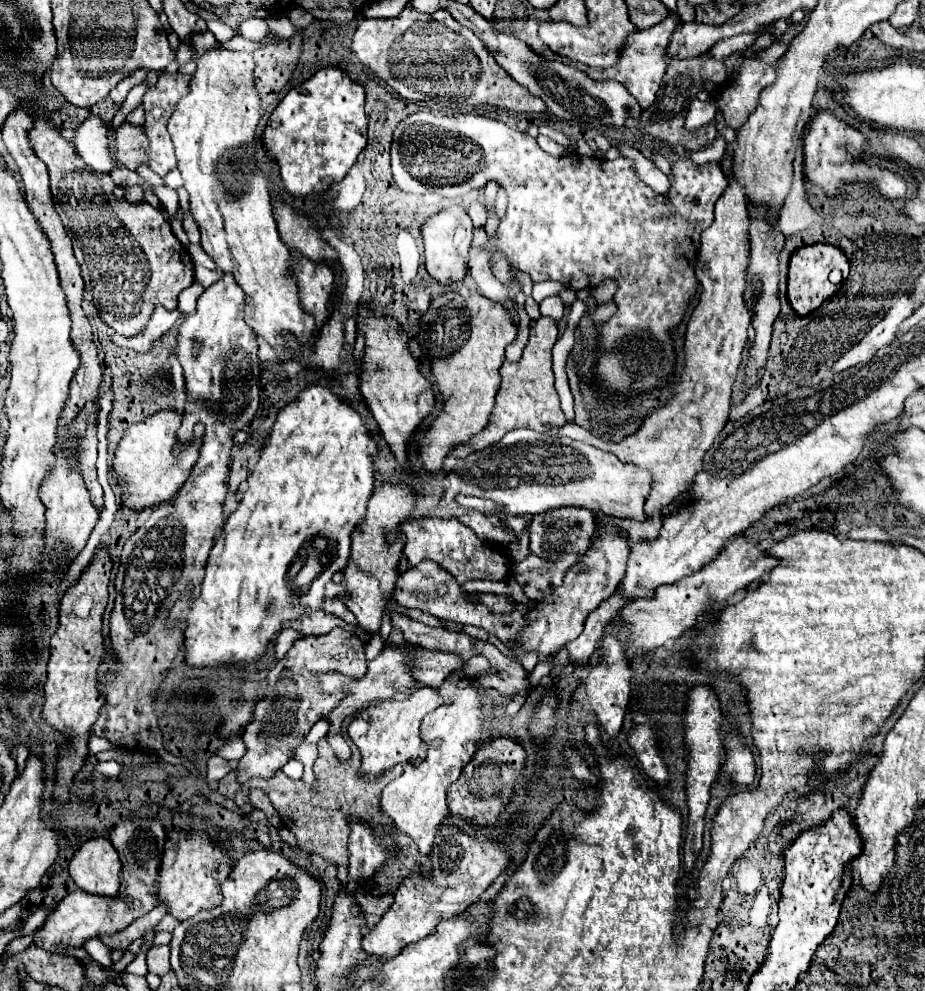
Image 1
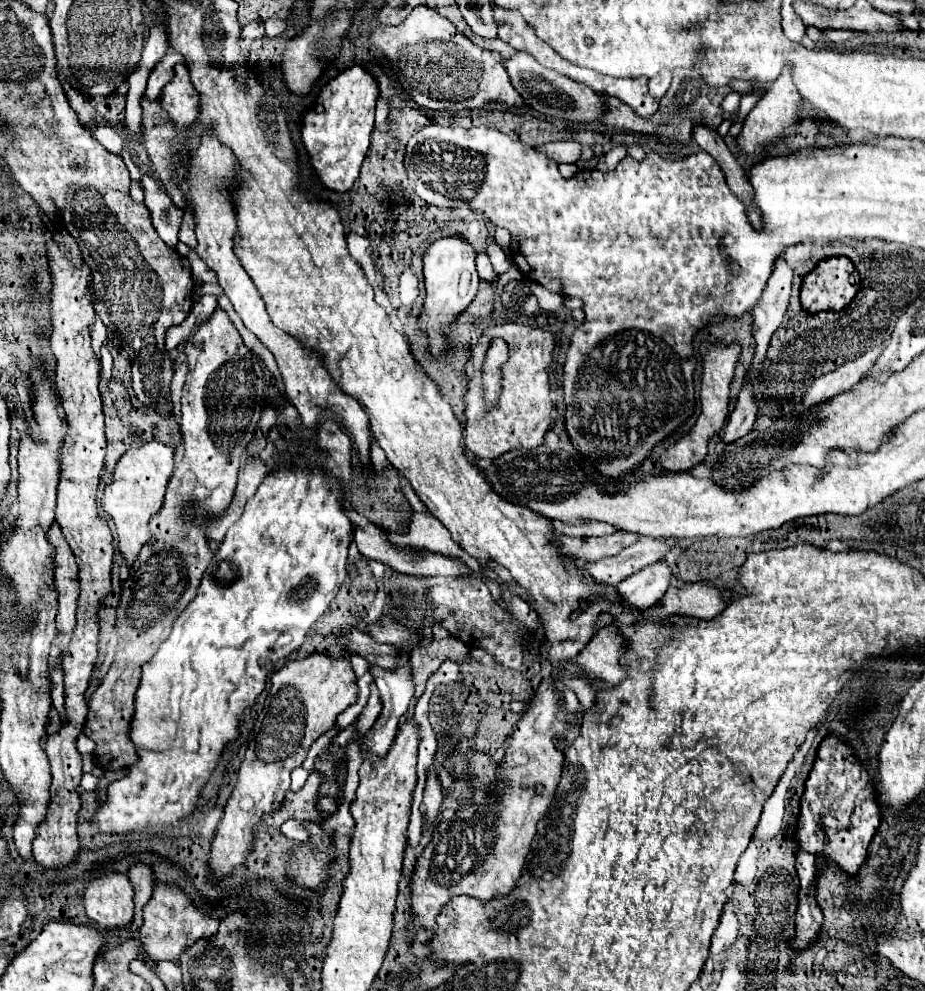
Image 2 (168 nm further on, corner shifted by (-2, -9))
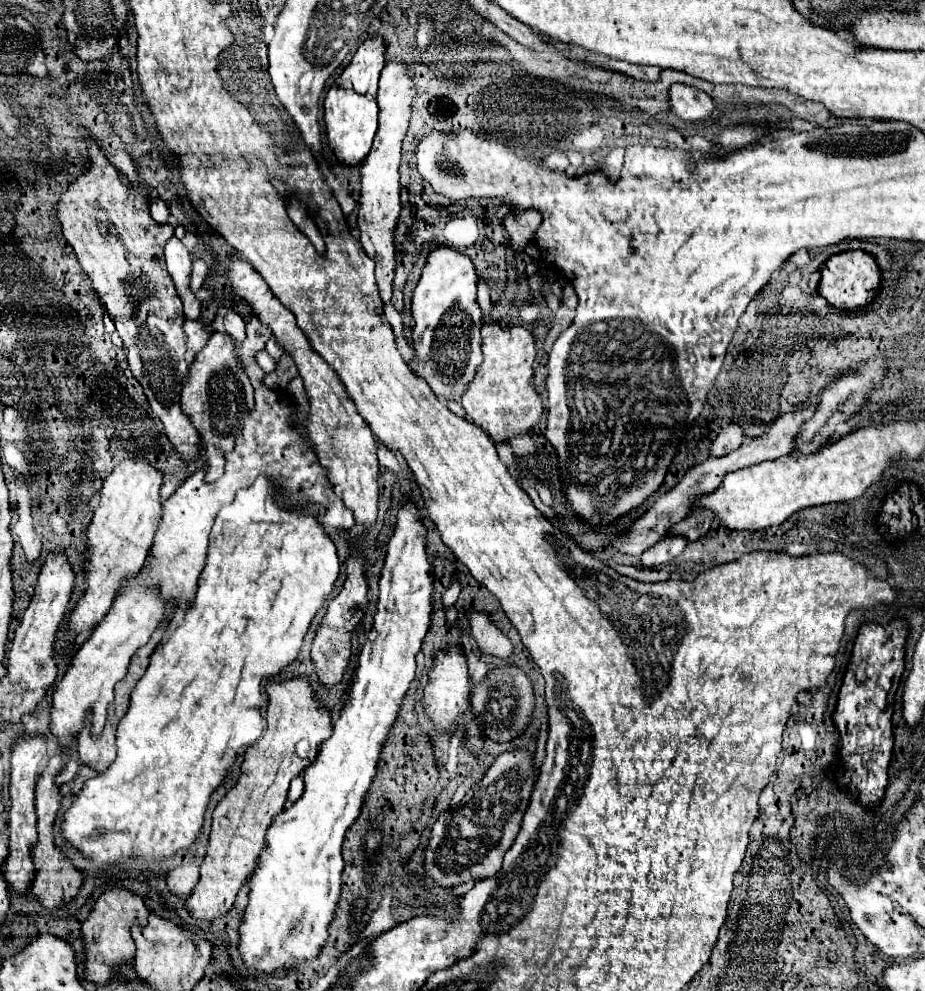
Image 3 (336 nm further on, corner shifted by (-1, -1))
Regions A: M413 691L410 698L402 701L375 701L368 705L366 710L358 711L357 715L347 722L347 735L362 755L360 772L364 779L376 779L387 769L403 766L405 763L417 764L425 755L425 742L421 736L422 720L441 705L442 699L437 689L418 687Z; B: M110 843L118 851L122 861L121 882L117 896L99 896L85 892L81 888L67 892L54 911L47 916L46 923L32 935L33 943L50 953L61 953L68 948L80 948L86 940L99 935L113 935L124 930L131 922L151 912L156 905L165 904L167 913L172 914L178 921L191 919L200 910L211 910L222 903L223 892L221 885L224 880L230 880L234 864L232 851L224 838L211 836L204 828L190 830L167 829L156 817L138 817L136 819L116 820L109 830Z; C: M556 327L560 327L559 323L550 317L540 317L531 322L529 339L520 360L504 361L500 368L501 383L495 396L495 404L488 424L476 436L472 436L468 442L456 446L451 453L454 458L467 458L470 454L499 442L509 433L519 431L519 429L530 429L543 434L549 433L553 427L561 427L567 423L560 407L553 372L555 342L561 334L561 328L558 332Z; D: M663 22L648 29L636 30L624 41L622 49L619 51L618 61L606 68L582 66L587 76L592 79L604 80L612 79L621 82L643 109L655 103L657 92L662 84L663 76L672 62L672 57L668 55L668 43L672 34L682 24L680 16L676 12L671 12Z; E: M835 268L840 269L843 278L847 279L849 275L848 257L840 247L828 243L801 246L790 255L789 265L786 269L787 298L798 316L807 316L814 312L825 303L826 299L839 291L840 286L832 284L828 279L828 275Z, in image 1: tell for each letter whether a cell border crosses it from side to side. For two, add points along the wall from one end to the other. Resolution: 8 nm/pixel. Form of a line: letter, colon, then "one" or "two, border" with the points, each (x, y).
A: one
B: two, border (168, 832), (158, 872), (156, 896), (159, 902)
C: one
D: one
E: one

